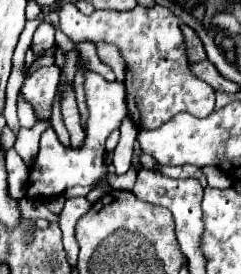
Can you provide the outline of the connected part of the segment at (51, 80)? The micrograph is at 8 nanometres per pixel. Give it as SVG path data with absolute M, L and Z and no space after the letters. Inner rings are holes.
M55 65L39 67L23 81L23 87L21 87L23 99L27 99L31 103L33 113L39 119L51 117L51 107L55 101L57 85L59 85L59 75L61 75L61 71Z

